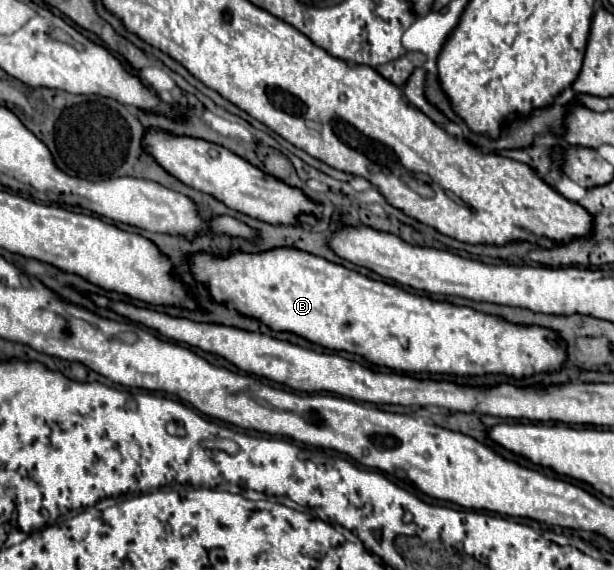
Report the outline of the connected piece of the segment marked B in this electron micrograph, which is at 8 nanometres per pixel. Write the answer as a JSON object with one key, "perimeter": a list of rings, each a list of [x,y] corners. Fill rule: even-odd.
{"perimeter":[[[272,249],[258,255],[232,253],[226,259],[202,253],[192,257],[192,273],[196,281],[208,285],[214,301],[228,303],[232,309],[260,319],[274,331],[292,331],[322,347],[358,353],[366,361],[374,365],[386,365],[394,371],[440,375],[504,373],[520,379],[524,375],[556,369],[566,359],[562,341],[548,329],[502,323],[502,319],[484,315],[470,307],[456,307],[444,301],[412,295],[396,285],[374,281],[352,269],[298,249]]]}

